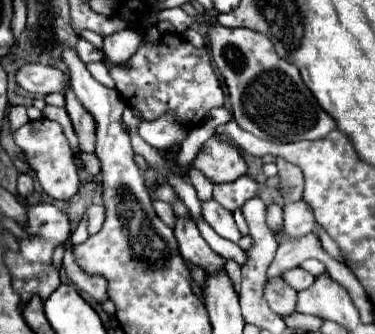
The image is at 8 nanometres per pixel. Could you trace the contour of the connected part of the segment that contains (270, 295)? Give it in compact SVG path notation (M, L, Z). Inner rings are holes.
M268 280L266 282L266 290L264 290L264 298L270 304L270 308L280 314L280 316L290 316L296 312L296 300L298 300L298 292L294 288L290 288L284 280Z

